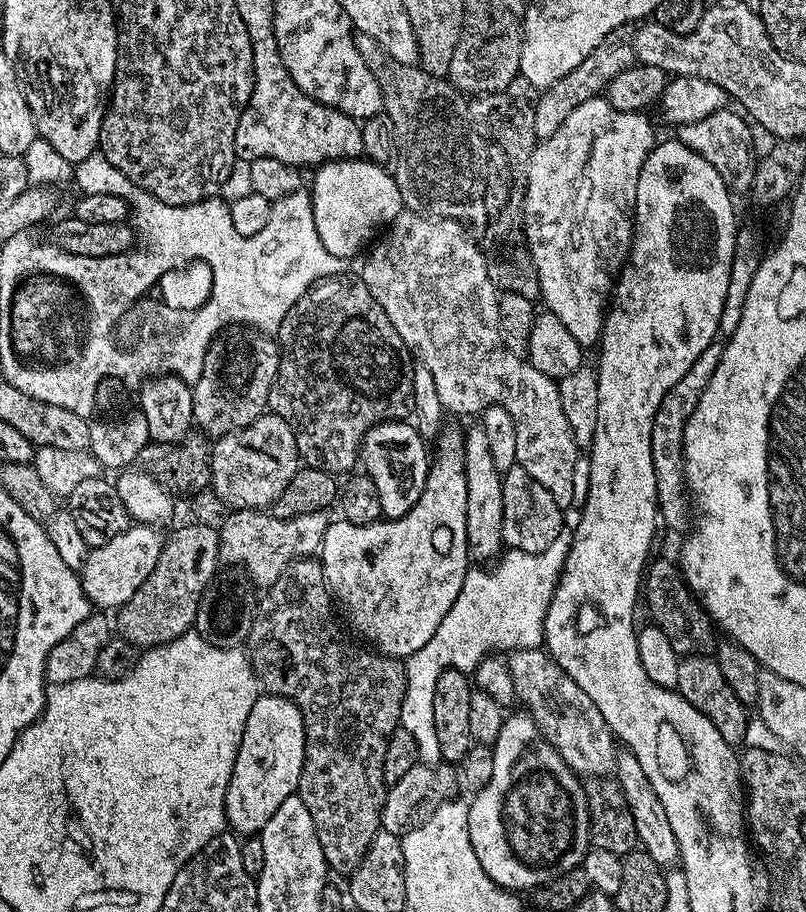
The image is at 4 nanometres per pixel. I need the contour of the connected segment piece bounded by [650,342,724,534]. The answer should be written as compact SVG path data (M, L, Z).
M713 342L698 354L694 366L674 382L674 386L662 398L662 406L658 406L658 414L654 414L654 426L650 430L650 450L654 462L654 482L656 483L656 503L658 516L668 528L681 534L690 528L690 493L684 475L684 431L690 414L694 414L694 406L698 406L698 398L702 398L702 390L710 386L710 378L714 378L714 370L718 370L718 362L724 353L724 344Z

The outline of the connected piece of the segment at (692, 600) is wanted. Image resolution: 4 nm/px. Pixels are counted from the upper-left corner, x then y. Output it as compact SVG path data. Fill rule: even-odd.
M675 559L655 560L647 565L642 577L642 600L643 603L644 600L648 603L651 623L662 630L662 634L666 634L666 639L670 641L670 646L674 646L677 656L712 656L716 651L718 634L711 616L684 583L679 563Z

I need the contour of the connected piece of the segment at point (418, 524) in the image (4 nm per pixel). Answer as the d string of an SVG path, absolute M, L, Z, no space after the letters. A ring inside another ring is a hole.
M445 427L435 439L434 457L428 465L428 477L424 483L422 494L418 502L410 511L397 520L381 518L374 524L352 524L349 520L336 518L331 521L324 535L324 541L320 543L318 559L324 568L324 582L328 586L328 591L335 603L344 607L344 612L348 615L348 620L369 640L371 647L379 655L393 658L407 658L413 656L430 638L434 638L434 630L438 630L438 622L446 618L446 610L454 606L454 598L458 598L458 590L462 590L462 582L466 578L470 567L470 557L468 555L468 543L466 542L466 470L464 469L464 432L461 429Z

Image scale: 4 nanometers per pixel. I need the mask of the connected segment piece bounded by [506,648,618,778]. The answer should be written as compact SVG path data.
M517 648L506 656L510 676L513 678L515 699L522 705L523 711L536 723L536 731L548 741L548 745L558 754L562 754L562 762L570 766L570 770L581 778L608 778L616 771L617 743L614 741L613 729L608 728L606 718L602 718L600 708L590 702L590 694L574 682L551 660L547 651L540 648Z

